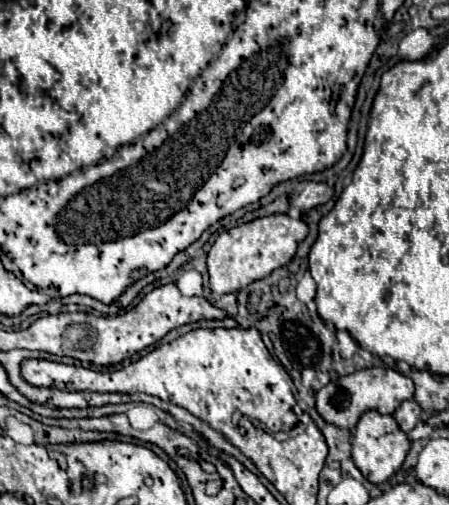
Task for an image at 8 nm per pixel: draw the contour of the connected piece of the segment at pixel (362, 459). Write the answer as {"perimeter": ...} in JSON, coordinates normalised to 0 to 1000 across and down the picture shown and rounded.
{"perimeter":[[[817,814],[800,830],[782,881],[786,881],[786,917],[808,937],[808,945],[835,960],[871,949],[889,933],[889,925],[898,921],[898,913],[915,889],[915,873],[906,865],[906,857],[893,853],[893,846],[880,838],[880,830],[871,822],[844,822],[840,814]]]}

